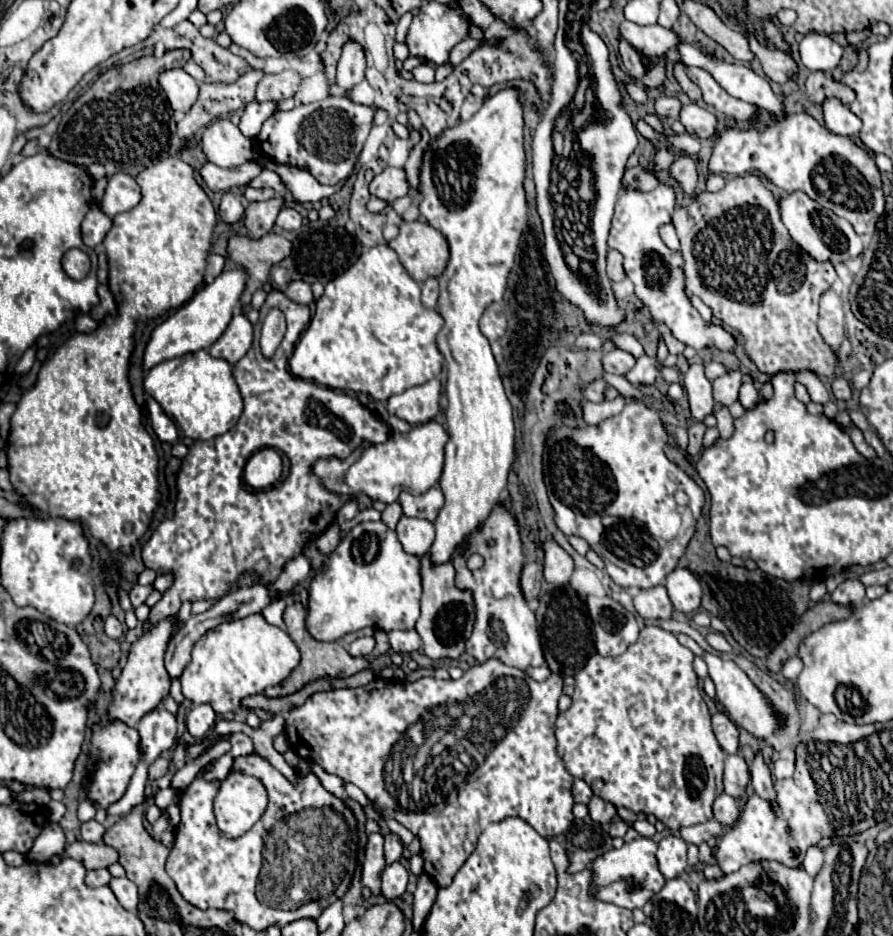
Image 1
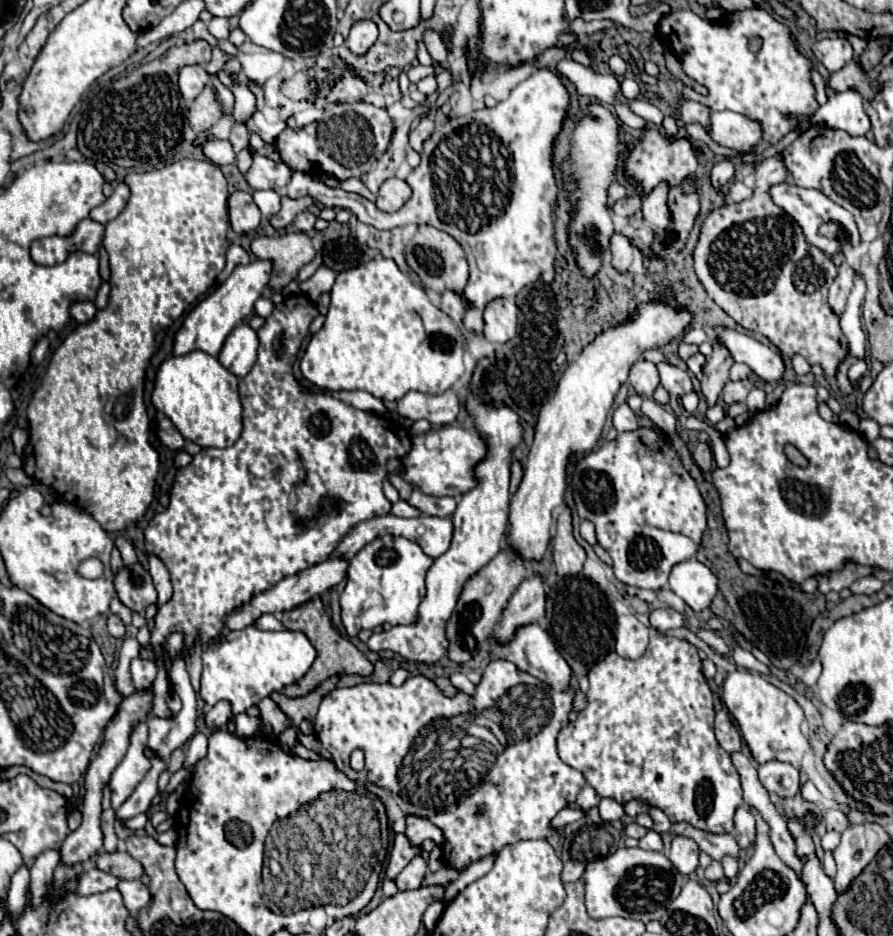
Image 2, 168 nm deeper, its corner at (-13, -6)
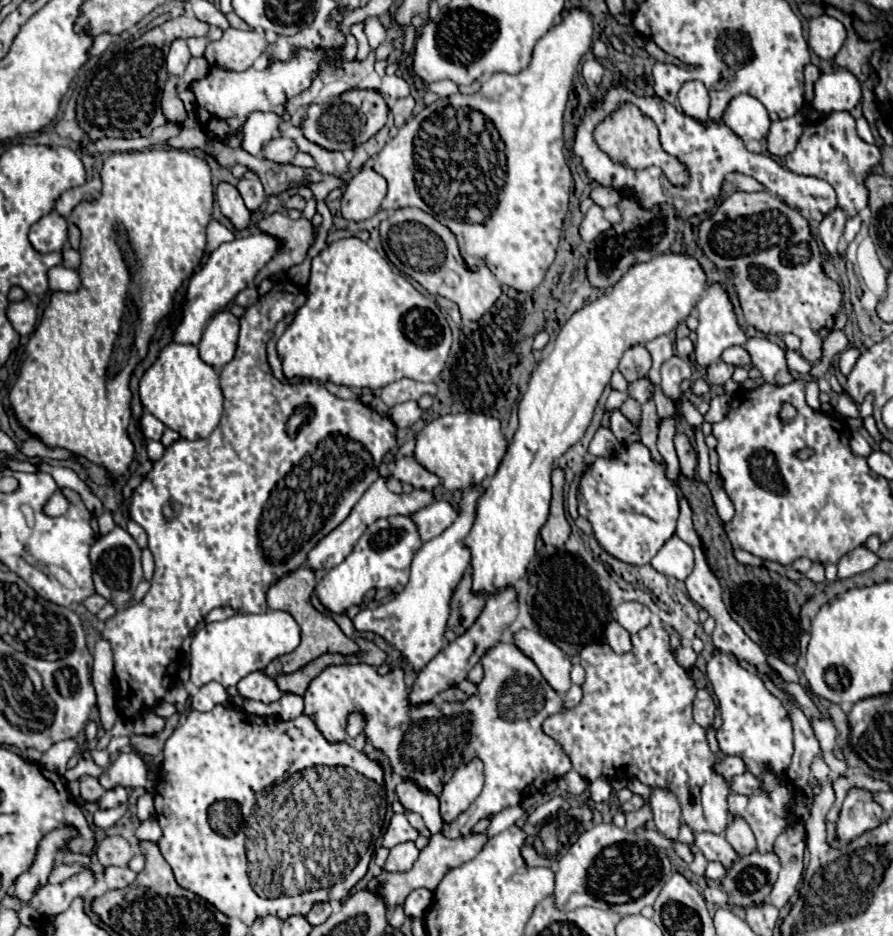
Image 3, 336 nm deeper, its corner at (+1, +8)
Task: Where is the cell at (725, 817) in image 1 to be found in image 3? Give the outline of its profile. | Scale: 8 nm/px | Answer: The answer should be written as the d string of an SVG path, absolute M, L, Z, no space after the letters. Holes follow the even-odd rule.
M732 815L730 823L728 823L726 831L724 831L724 837L734 847L734 851L738 855L748 855L748 853L752 853L756 849L756 839L752 835L752 829L742 817Z

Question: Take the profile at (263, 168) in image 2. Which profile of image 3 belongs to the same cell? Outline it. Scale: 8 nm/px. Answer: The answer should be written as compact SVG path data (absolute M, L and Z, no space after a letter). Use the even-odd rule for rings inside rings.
M278 137L278 139L270 139L268 143L264 143L264 157L274 163L290 163L296 151L298 149L294 141L288 137Z

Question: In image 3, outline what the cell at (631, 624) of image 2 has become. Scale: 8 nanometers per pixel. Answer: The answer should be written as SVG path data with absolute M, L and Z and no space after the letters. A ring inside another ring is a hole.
M614 619L608 623L606 627L606 643L616 651L616 653L626 653L632 649L632 643L630 643L630 633Z

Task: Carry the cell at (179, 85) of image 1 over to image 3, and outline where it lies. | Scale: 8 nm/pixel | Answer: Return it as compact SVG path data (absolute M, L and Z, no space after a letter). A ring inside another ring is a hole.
M176 39L172 45L170 45L170 53L166 57L166 65L168 65L168 73L170 75L184 75L186 71L186 65L190 61L190 51L188 51L188 45L184 39Z

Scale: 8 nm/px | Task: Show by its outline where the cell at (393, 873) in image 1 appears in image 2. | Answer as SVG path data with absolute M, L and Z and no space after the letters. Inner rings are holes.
M414 857L402 871L400 875L396 877L396 885L400 891L406 891L406 889L418 889L424 881L424 875L428 873L428 865L422 857Z

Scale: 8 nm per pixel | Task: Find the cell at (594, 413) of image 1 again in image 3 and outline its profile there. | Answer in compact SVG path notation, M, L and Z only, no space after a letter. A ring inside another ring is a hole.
M600 427L589 444L588 452L592 457L612 457L621 447L610 429Z

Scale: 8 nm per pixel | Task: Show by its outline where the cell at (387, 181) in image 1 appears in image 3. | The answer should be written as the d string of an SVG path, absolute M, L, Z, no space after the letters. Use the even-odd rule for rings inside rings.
M362 167L362 171L348 183L342 197L342 215L350 221L364 221L372 217L386 195L386 181L372 167Z

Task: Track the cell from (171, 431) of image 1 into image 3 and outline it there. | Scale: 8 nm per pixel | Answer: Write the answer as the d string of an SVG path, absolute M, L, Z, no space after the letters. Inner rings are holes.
M144 413L142 419L140 419L140 427L142 427L142 433L146 439L154 439L154 441L160 441L162 433L164 433L164 423L158 421L154 415L150 413Z

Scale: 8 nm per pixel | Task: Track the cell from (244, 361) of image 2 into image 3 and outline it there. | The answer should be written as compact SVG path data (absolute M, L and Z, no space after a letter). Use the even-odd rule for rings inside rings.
M230 309L218 311L208 321L202 341L198 345L202 361L220 371L228 361L232 361L236 353L236 341L238 341L238 319L230 313Z

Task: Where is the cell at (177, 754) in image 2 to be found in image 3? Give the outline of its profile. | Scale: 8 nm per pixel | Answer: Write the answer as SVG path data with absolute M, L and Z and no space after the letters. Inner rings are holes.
M172 715L172 717L166 719L166 725L164 725L164 729L160 733L154 733L154 735L132 735L132 745L136 749L140 749L142 753L148 753L148 755L160 759L164 743L174 733L176 727L178 727L178 715Z

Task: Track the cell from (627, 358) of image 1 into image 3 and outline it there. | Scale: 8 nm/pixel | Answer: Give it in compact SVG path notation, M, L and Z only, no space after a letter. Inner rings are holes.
M634 345L622 355L618 371L624 375L628 383L634 383L638 379L644 379L650 367L652 367L652 359L650 359L648 349L644 345Z

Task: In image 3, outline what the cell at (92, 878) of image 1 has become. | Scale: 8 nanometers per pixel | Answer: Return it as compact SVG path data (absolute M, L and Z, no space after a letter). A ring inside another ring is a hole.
M60 863L60 865L56 865L54 871L50 873L48 883L52 883L52 885L64 883L66 879L70 879L70 877L74 877L74 875L78 875L78 873L82 873L82 871L86 871L86 867L84 867L82 863L70 863L70 865Z

